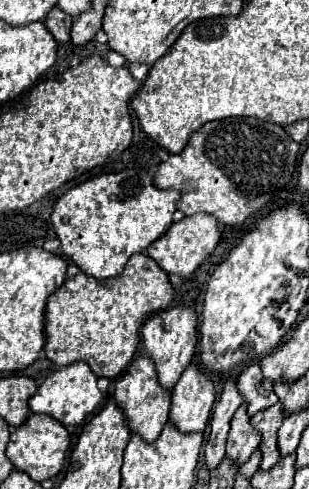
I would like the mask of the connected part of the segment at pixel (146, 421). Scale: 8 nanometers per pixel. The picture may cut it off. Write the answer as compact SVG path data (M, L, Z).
M136 357L128 365L126 373L114 385L114 399L122 407L132 433L138 433L146 441L154 441L160 435L162 427L168 421L172 401L170 401L170 391L160 385L154 361L150 357Z

